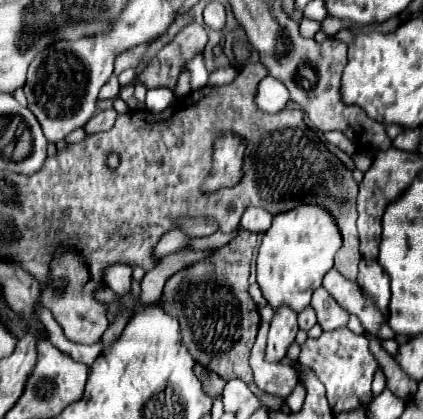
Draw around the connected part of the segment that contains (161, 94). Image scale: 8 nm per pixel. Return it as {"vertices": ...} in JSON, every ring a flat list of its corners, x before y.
{"vertices":[[156,87,156,89,150,89,148,95,146,95,146,109,154,111,154,113,160,113,168,105,172,105,172,101,174,101,172,89,168,89,168,87]]}

